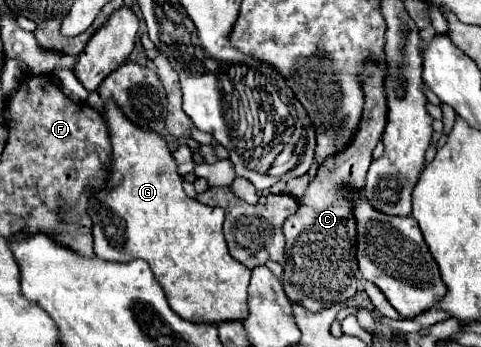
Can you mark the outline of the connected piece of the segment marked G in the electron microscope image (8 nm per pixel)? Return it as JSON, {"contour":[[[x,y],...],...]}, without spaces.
{"contour":[[[107,101],[107,103],[105,103],[101,115],[103,115],[103,121],[107,123],[107,127],[109,127],[109,141],[111,141],[113,153],[111,153],[111,167],[107,169],[107,179],[105,179],[105,183],[103,183],[99,189],[91,191],[91,197],[89,197],[89,209],[87,209],[87,213],[89,213],[91,221],[93,221],[95,255],[101,257],[101,259],[107,259],[107,261],[109,261],[109,259],[111,259],[111,261],[131,261],[131,259],[137,259],[137,257],[145,259],[145,261],[149,263],[149,267],[151,267],[151,271],[153,271],[157,283],[163,287],[169,307],[171,307],[179,317],[183,317],[183,319],[187,319],[187,321],[191,321],[191,323],[221,323],[221,321],[233,321],[233,319],[241,321],[241,319],[245,319],[245,317],[247,317],[247,287],[249,287],[249,275],[251,275],[251,271],[249,271],[247,267],[239,265],[239,263],[229,255],[229,251],[227,251],[227,243],[225,243],[223,231],[221,231],[223,217],[225,217],[223,209],[203,205],[203,203],[199,203],[197,199],[191,199],[191,197],[185,195],[185,191],[183,191],[183,177],[177,173],[177,163],[175,163],[175,159],[173,159],[173,155],[171,155],[171,151],[169,151],[169,147],[167,147],[167,141],[165,141],[159,133],[155,133],[155,131],[145,131],[145,129],[141,129],[141,127],[135,127],[135,125],[123,115],[123,111],[119,111],[117,103],[113,103],[113,101]]]}

